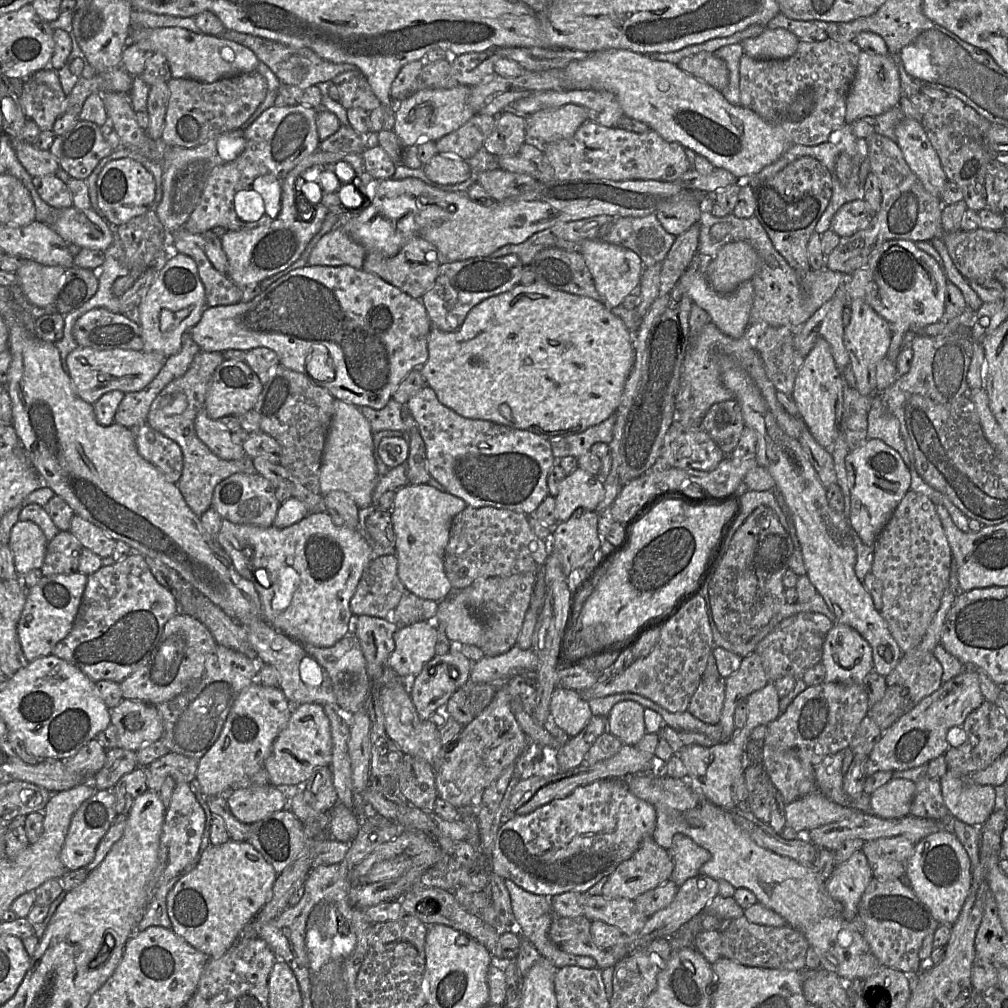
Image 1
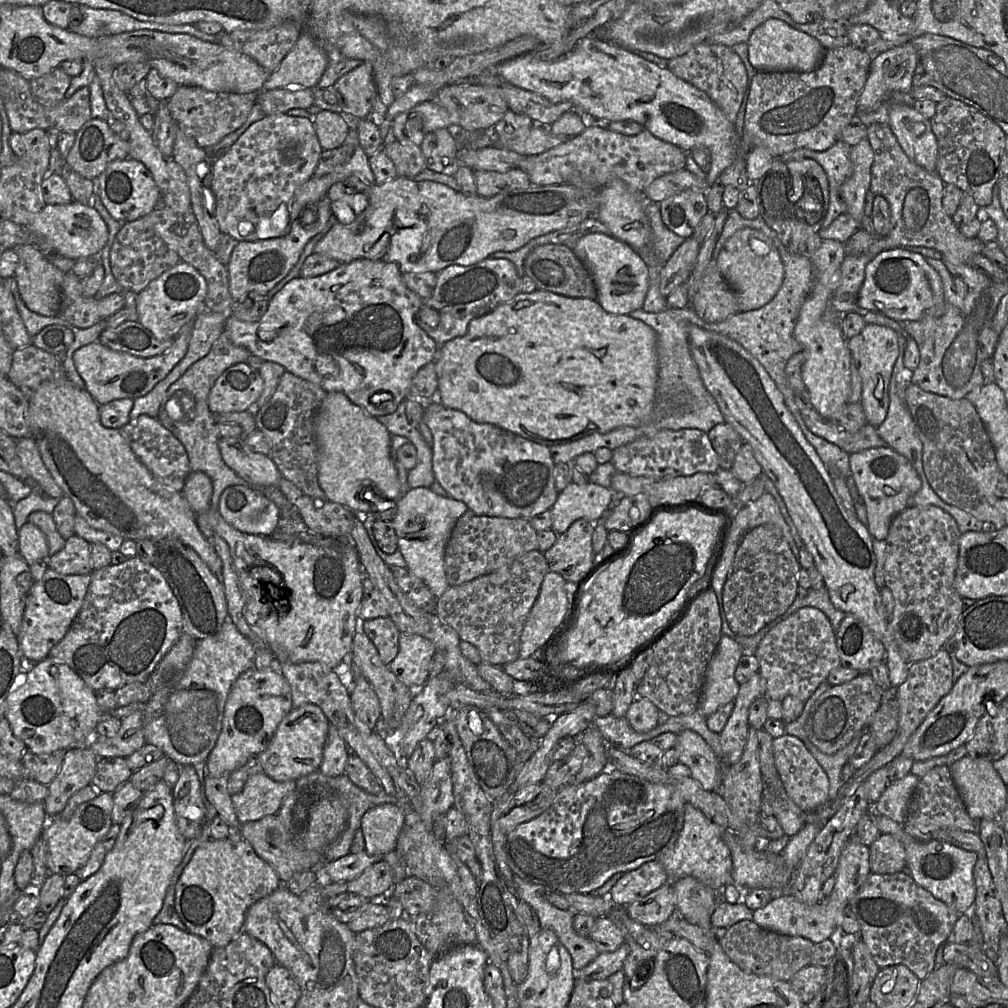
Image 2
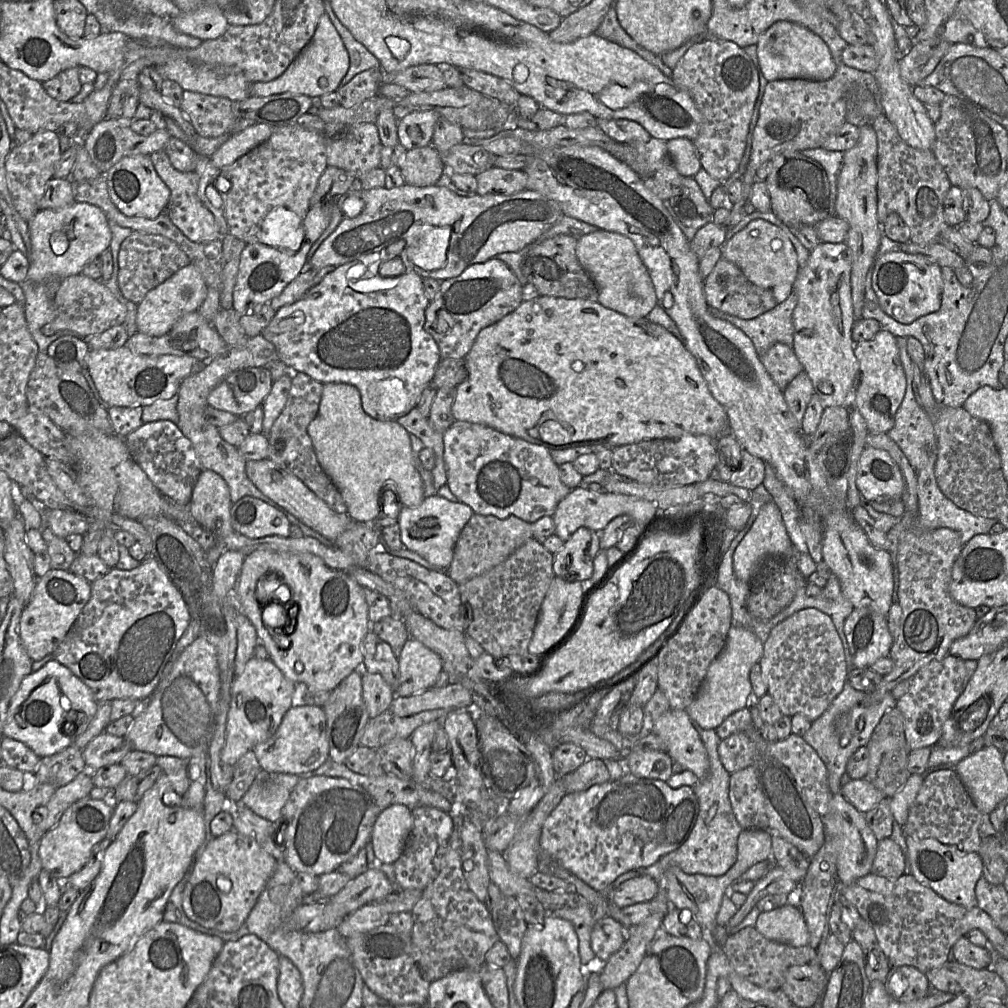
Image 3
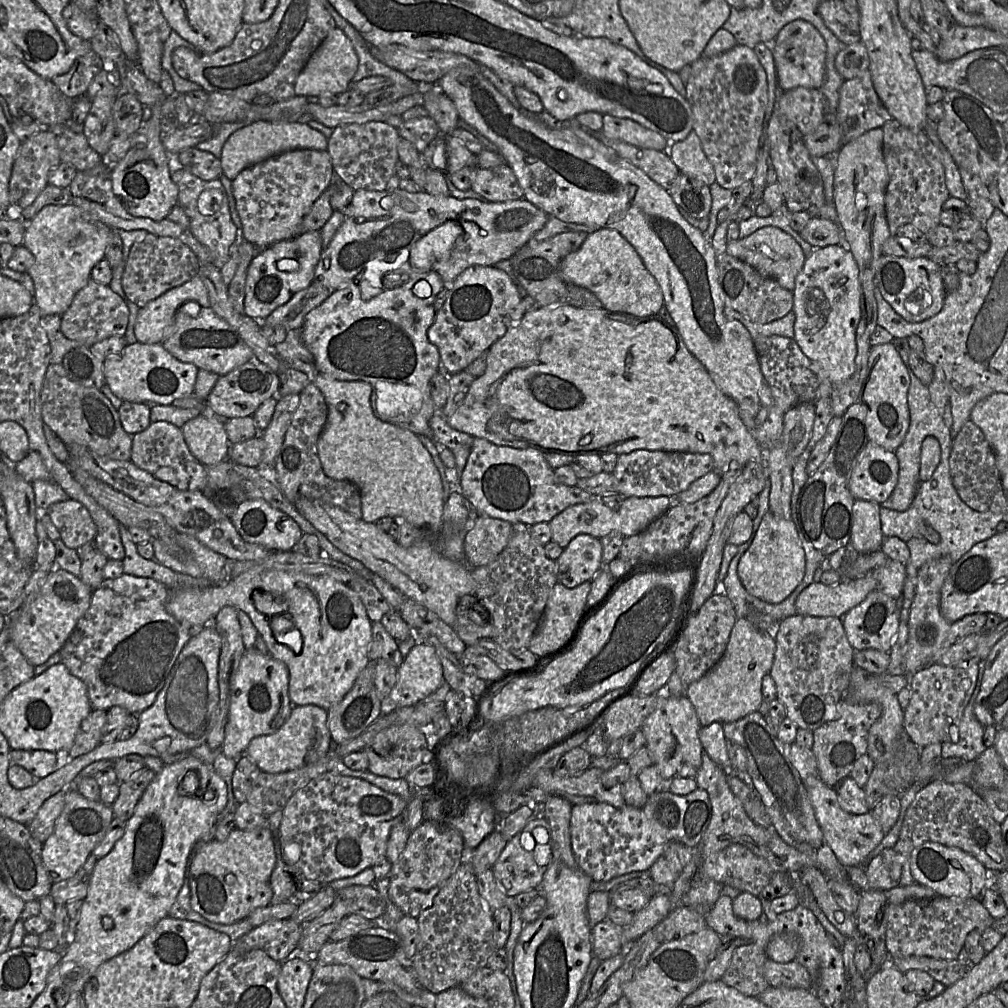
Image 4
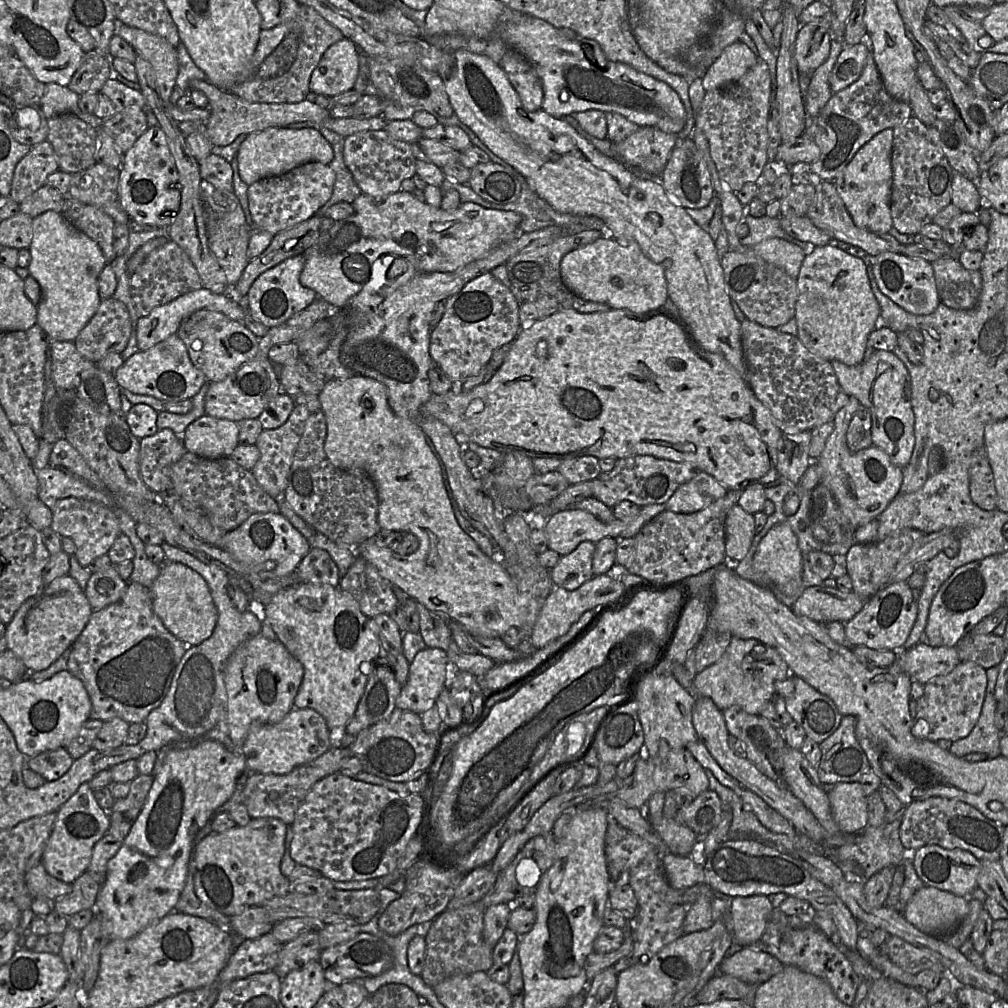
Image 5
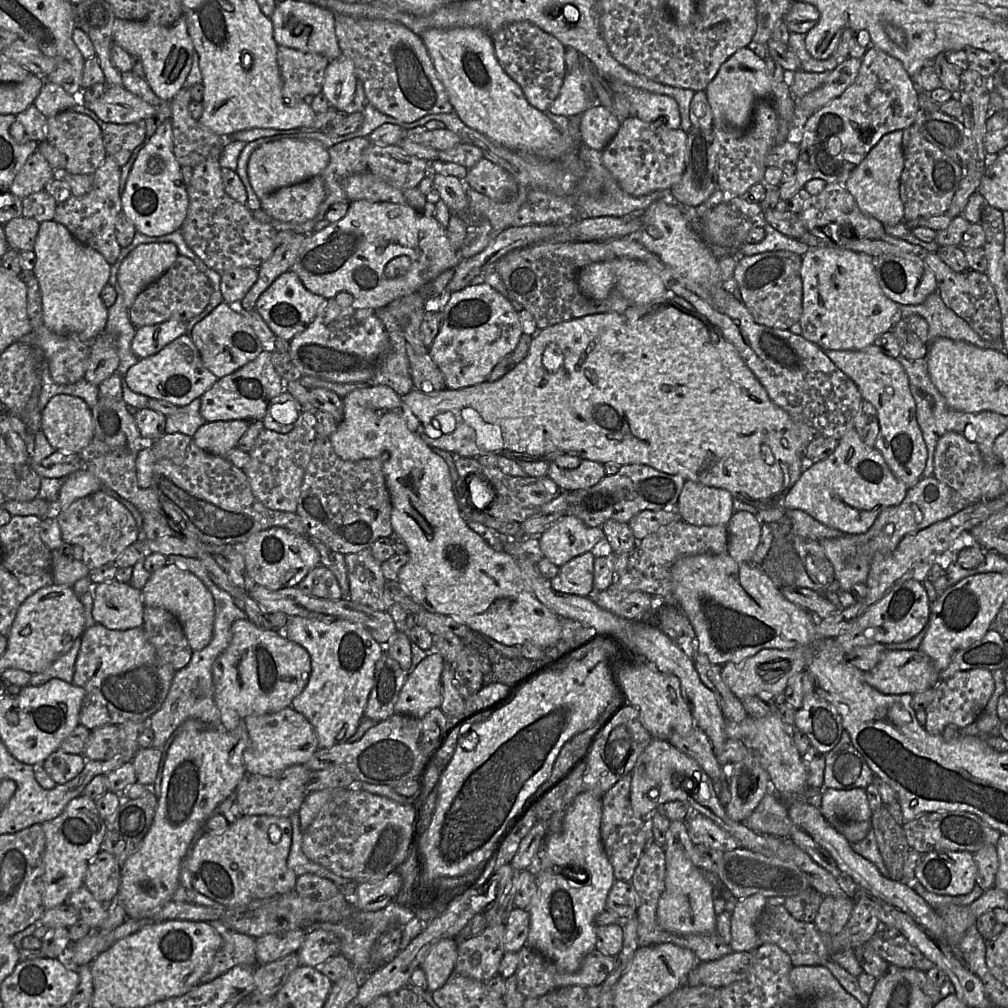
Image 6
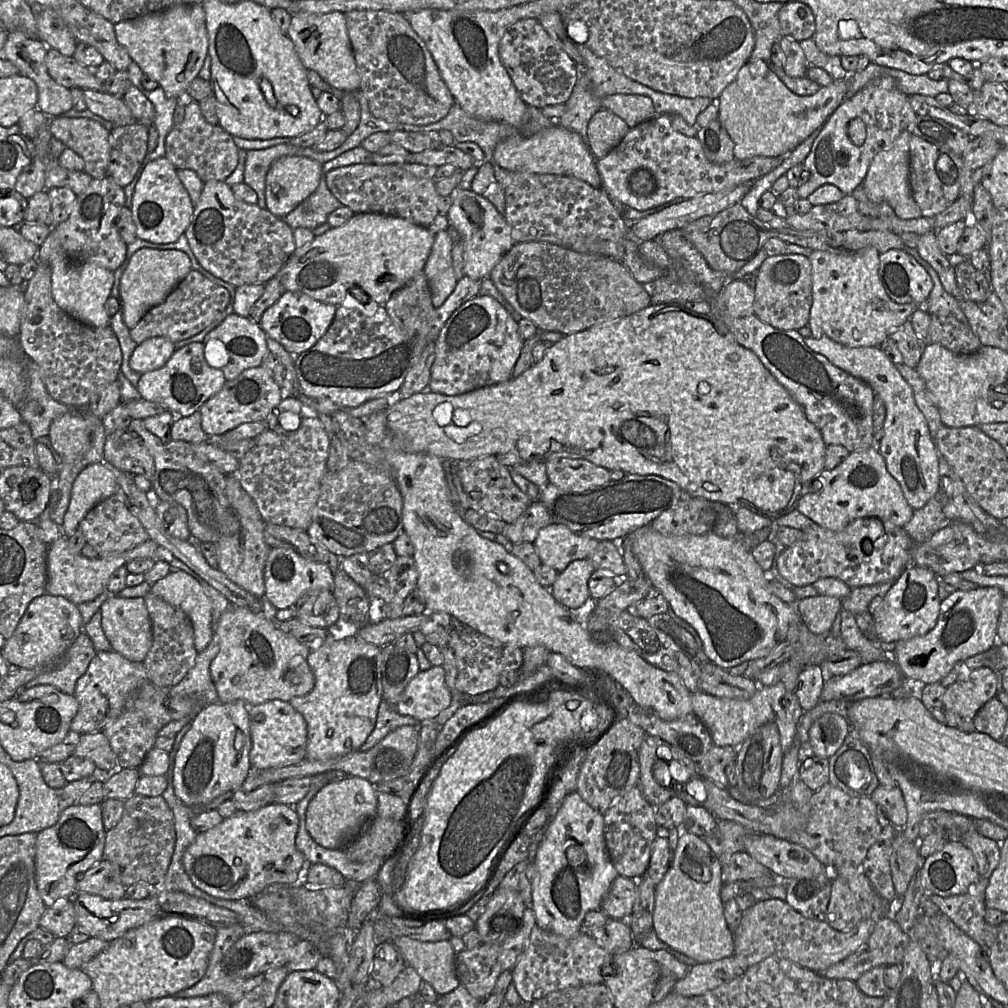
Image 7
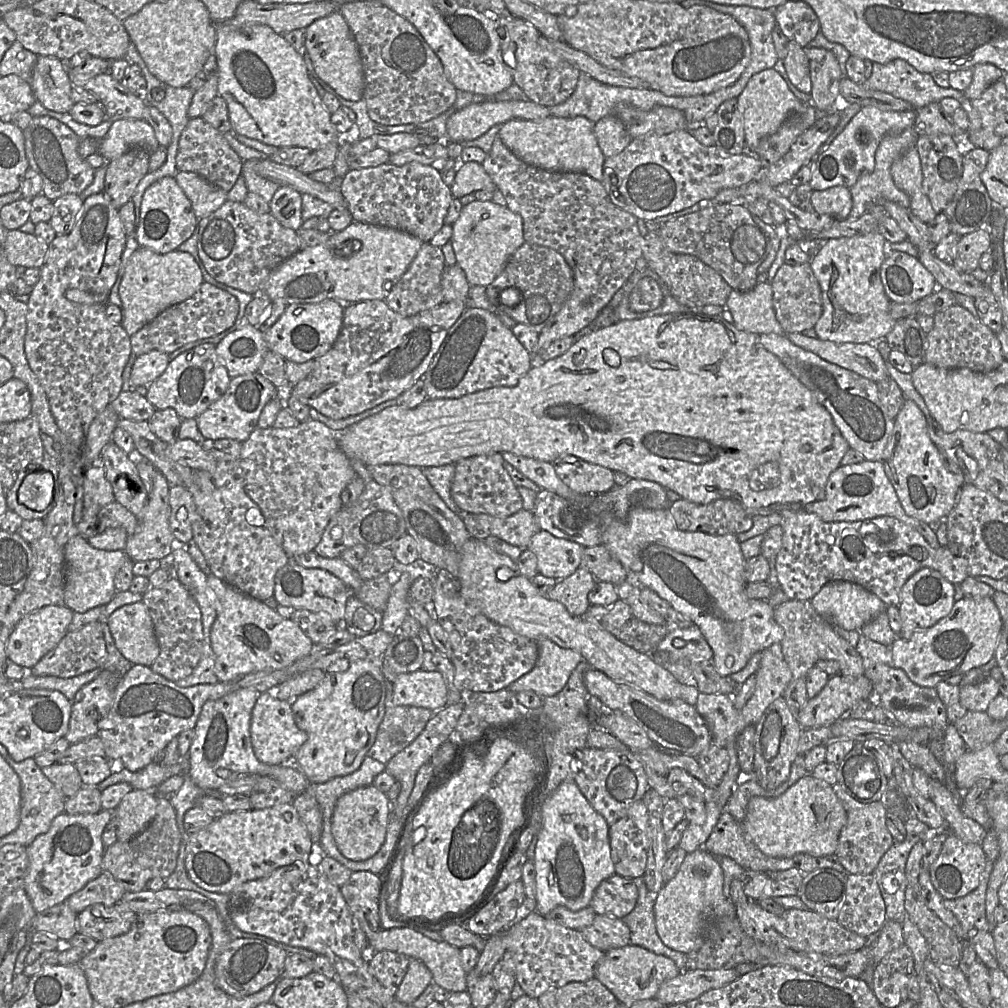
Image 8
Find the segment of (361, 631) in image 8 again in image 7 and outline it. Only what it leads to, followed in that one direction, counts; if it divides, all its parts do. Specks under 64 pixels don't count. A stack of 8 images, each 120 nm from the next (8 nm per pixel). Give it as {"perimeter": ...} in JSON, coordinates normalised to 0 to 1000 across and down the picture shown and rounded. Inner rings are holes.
{"perimeter":[[[337,563],[330,569],[329,587],[336,602],[336,613],[351,618],[354,622],[367,619],[367,593]]]}

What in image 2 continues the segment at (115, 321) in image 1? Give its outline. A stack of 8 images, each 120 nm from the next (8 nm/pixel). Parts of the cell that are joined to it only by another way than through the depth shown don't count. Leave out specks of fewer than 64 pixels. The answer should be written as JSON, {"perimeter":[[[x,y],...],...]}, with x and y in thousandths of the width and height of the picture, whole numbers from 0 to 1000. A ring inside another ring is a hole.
{"perimeter":[[[129,318],[116,324],[104,325],[97,338],[105,344],[135,354],[149,355],[163,350],[173,336],[156,336],[138,318]]]}

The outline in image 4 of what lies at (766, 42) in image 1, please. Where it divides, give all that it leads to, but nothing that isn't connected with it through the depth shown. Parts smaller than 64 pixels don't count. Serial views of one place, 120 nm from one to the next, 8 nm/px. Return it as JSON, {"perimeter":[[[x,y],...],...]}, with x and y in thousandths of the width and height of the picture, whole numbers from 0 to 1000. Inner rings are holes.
{"perimeter":[[[789,20],[780,24],[764,44],[773,91],[791,86],[813,87],[818,80],[819,43],[813,32],[803,22]]]}

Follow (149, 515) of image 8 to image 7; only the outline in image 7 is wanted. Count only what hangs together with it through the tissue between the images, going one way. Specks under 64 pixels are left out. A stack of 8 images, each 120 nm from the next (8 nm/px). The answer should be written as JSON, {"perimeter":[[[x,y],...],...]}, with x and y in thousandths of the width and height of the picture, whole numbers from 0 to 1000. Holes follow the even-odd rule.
{"perimeter":[[[127,426],[105,431],[102,458],[110,464],[115,464],[132,471],[141,470],[149,475],[150,478],[154,468],[153,455],[143,441],[141,435],[136,431],[129,431]]]}

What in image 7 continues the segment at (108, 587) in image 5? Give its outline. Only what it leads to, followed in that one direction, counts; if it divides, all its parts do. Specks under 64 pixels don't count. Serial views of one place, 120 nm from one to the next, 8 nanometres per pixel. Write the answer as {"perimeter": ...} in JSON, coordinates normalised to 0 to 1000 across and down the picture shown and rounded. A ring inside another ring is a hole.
{"perimeter":[[[109,590],[100,600],[100,621],[112,646],[129,656],[142,658],[151,640],[150,616],[143,592],[122,593]]]}

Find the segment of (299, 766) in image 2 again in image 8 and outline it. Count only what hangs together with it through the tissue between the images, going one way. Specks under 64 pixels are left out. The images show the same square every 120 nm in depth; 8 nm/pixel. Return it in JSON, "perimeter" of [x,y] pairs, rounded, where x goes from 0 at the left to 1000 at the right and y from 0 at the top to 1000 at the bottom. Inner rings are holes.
{"perimeter":[[[266,687],[257,688],[249,709],[248,729],[254,752],[263,758],[276,759],[289,756],[305,734],[305,728],[294,719],[289,696],[277,694]]]}

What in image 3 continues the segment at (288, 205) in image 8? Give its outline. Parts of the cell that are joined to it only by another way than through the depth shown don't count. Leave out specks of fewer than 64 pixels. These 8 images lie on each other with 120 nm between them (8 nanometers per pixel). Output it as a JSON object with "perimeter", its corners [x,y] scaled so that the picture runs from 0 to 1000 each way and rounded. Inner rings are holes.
{"perimeter":[[[252,123],[230,134],[208,157],[216,166],[229,164],[268,137],[272,126]]]}

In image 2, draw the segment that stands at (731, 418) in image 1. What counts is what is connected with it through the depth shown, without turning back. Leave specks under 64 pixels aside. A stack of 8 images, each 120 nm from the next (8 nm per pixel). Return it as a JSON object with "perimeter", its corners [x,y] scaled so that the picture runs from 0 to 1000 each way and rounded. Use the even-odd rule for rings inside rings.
{"perimeter":[[[721,419],[708,423],[702,429],[702,433],[712,451],[714,464],[725,466],[729,453],[738,439],[735,433]]]}

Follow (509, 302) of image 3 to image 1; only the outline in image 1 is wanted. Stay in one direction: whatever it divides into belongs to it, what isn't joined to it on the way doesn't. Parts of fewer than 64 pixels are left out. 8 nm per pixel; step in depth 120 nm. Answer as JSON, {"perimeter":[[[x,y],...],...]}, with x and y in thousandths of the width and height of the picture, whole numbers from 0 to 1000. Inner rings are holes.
{"perimeter":[[[511,252],[497,255],[472,255],[438,261],[429,285],[417,297],[426,313],[428,324],[439,329],[452,328],[470,304],[514,283],[519,267],[517,258]]]}

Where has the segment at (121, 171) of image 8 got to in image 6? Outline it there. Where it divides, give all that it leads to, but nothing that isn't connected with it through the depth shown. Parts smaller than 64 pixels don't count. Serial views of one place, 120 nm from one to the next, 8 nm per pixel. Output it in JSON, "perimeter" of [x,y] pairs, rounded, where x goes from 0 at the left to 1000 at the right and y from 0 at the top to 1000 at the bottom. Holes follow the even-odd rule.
{"perimeter":[[[144,119],[127,123],[103,122],[100,130],[106,154],[121,167],[134,147],[143,140],[145,124]]]}

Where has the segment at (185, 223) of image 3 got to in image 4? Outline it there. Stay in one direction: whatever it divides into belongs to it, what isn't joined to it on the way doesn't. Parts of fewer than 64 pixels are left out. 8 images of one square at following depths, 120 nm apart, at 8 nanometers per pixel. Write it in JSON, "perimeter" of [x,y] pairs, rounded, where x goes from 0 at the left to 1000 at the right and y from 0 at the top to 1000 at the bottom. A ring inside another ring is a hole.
{"perimeter":[[[184,167],[169,168],[169,172],[178,188],[177,203],[188,215],[189,230],[209,249],[212,263],[219,267],[228,256],[228,246],[234,239],[236,228],[230,218],[226,195],[219,179],[201,179]]]}

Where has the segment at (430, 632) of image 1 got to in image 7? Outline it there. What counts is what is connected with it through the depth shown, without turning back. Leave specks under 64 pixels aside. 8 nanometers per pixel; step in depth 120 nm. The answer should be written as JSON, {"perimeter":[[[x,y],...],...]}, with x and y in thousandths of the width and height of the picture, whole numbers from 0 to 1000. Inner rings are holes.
{"perimeter":[[[428,661],[425,665],[416,665],[408,674],[392,703],[400,710],[419,716],[431,713],[448,695],[449,688],[441,678],[439,662]]]}

